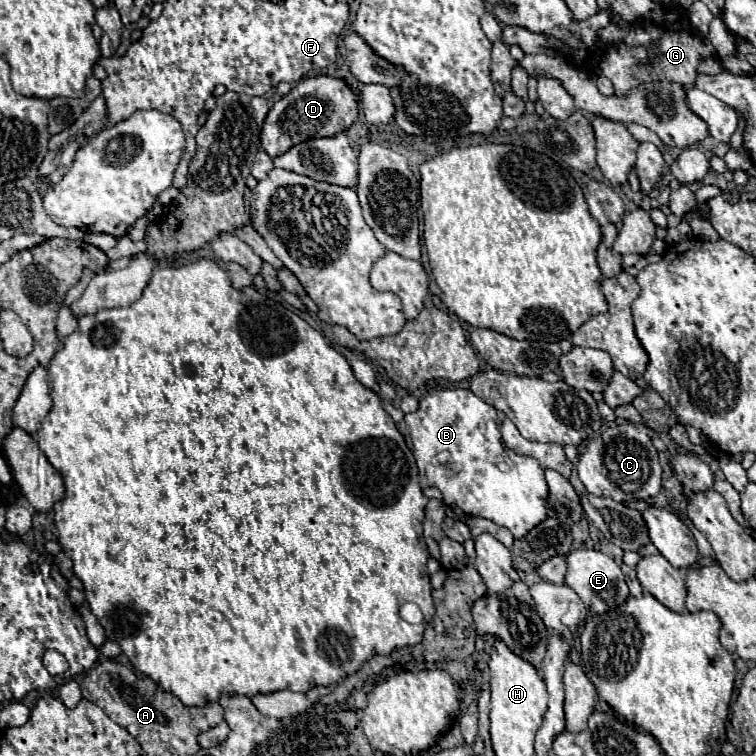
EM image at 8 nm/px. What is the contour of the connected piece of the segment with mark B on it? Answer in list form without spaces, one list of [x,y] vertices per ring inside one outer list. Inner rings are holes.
[[[432,386],[420,400],[418,410],[404,416],[404,422],[412,436],[412,452],[418,464],[420,486],[436,486],[444,494],[444,502],[462,508],[470,516],[488,518],[500,526],[506,526],[514,538],[522,538],[538,522],[546,520],[546,498],[548,486],[544,470],[530,456],[520,456],[508,450],[500,436],[500,420],[494,406],[486,404],[466,388],[444,388]]]

